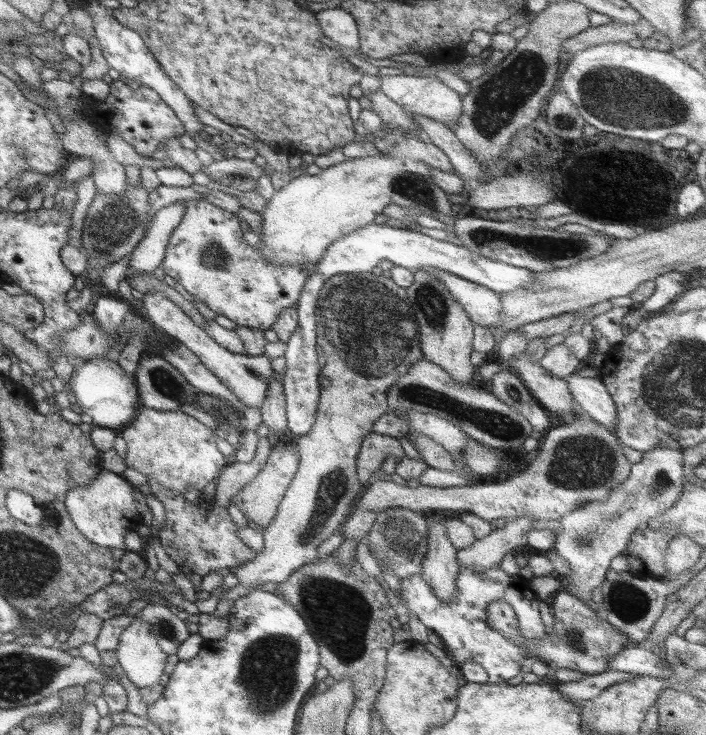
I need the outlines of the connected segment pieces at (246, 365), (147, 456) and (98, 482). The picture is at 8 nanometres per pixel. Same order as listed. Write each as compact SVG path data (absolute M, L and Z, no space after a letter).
M149 290L149 292L143 292L141 294L141 302L143 302L143 316L149 320L149 324L153 328L157 328L163 336L171 338L173 342L181 344L185 350L189 350L197 360L199 364L209 370L213 376L217 376L217 380L231 392L237 396L239 404L243 408L247 406L255 406L255 408L261 408L261 402L265 400L265 386L267 386L267 380L269 380L269 366L271 366L271 360L263 358L263 356L239 356L239 354L231 354L231 352L225 352L225 348L217 346L207 334L205 330L197 328L177 306L173 306L165 294L161 294L159 290Z
M139 406L135 418L127 426L121 426L119 432L119 438L123 438L127 446L125 466L137 470L145 478L151 476L163 488L181 496L185 488L201 492L209 482L215 482L219 472L225 468L225 460L207 432L213 432L213 428L205 428L183 412L155 412Z
M101 470L95 480L89 484L75 486L65 492L65 510L73 522L73 526L99 548L113 548L115 552L123 552L123 536L129 530L135 530L141 524L141 518L135 512L133 502L133 486L121 476L113 472Z

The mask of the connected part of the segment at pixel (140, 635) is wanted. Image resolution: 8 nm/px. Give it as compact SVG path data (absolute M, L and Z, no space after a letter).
M137 612L131 618L133 622L119 634L119 644L115 648L117 670L137 688L153 686L163 674L167 654L161 652L151 626L141 618L141 614Z

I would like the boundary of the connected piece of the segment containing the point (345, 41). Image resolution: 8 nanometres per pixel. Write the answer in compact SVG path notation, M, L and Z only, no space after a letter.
M341 8L321 10L315 14L315 20L323 36L337 44L337 50L349 48L359 52L359 28L349 12Z

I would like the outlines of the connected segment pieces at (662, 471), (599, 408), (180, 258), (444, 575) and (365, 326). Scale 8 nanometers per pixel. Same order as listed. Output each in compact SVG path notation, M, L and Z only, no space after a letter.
M653 448L641 454L641 460L637 464L631 466L631 474L629 480L613 490L609 494L609 500L605 502L591 502L591 504L583 504L581 508L565 514L559 518L559 530L555 532L555 546L553 550L567 562L569 566L569 574L565 576L567 582L571 584L571 594L575 594L581 600L589 600L591 598L591 590L599 588L601 582L605 580L605 574L609 570L609 562L611 558L619 556L625 552L631 534L639 528L639 524L655 518L661 514L661 510L671 508L671 504L677 500L677 496L681 494L683 486L681 486L681 478L683 478L683 452L677 450L669 450L669 448Z
M571 374L563 378L563 382L567 386L567 392L575 400L575 404L579 404L579 408L583 410L583 414L613 432L613 426L617 420L615 404L611 396L605 392L599 378L583 378L583 376Z
M203 200L183 202L185 216L171 232L161 268L167 276L183 286L183 290L215 316L225 316L235 326L269 330L285 308L295 308L309 268L287 266L275 268L267 264L253 246L241 240L239 218Z
M433 512L425 514L429 528L427 528L427 554L421 562L421 576L425 584L433 590L439 600L451 600L455 594L455 580L457 580L457 548L445 536L445 522L435 520Z
M357 274L357 276L333 276L325 280L323 288L315 300L315 342L321 348L321 356L325 358L325 368L319 370L317 388L319 388L319 402L315 420L305 436L293 438L293 444L299 454L299 466L289 482L285 496L277 506L277 514L273 522L261 532L263 534L263 550L255 554L255 558L235 566L231 574L237 578L235 586L245 590L259 590L265 584L281 584L285 582L295 570L305 564L315 562L317 550L323 540L331 534L341 530L345 520L349 518L355 502L363 490L361 482L355 474L355 458L359 446L367 434L371 434L371 426L385 414L385 398L389 386L409 370L415 362L423 360L419 352L419 338L417 326L413 320L413 312L407 304L407 292L401 286L395 286L387 278L375 278L371 274Z

